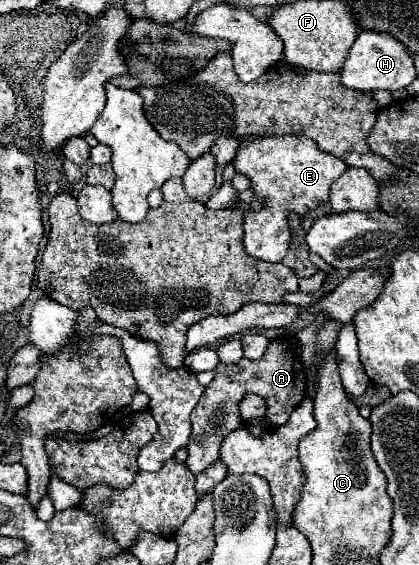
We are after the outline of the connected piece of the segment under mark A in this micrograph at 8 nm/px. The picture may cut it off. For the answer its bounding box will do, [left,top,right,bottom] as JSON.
[186,338,306,474]

